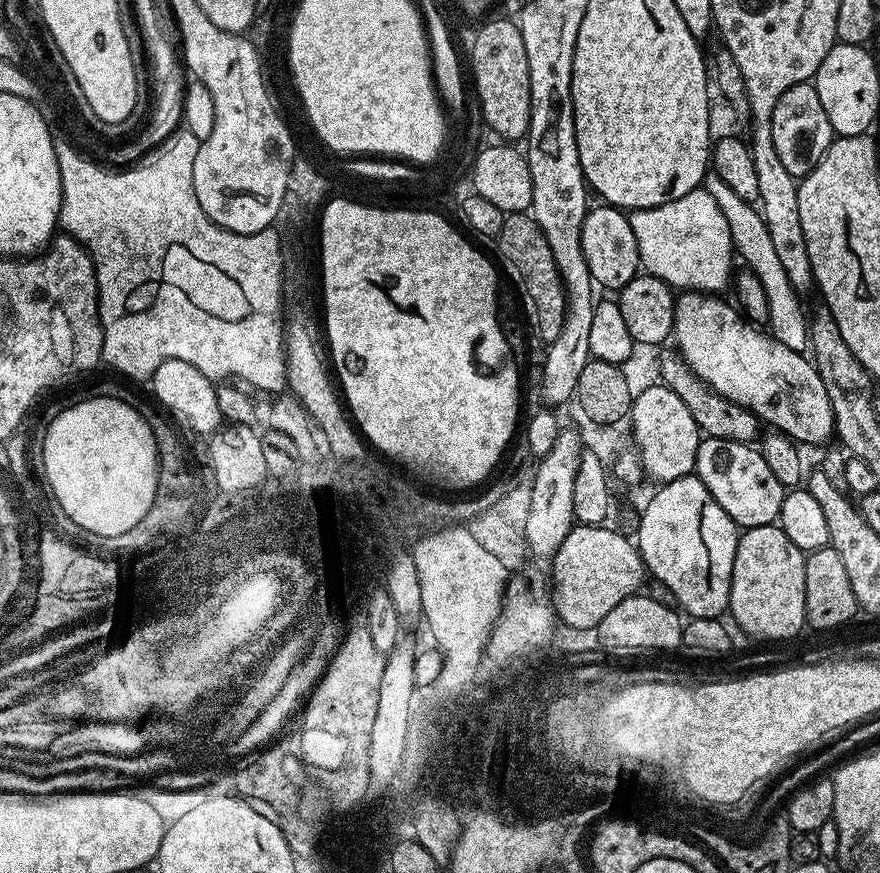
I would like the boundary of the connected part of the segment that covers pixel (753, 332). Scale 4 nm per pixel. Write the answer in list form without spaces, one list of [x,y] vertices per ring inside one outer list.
[[[684,290],[676,296],[674,341],[684,361],[694,370],[697,378],[706,382],[715,392],[730,398],[730,402],[738,402],[738,406],[748,408],[765,425],[772,424],[768,426],[785,436],[791,436],[797,445],[827,445],[827,440],[834,436],[832,407],[815,364],[805,353],[782,346],[782,342],[775,340],[767,331],[745,319],[731,303],[728,305],[720,299],[724,298],[706,298],[705,293],[695,290]]]

